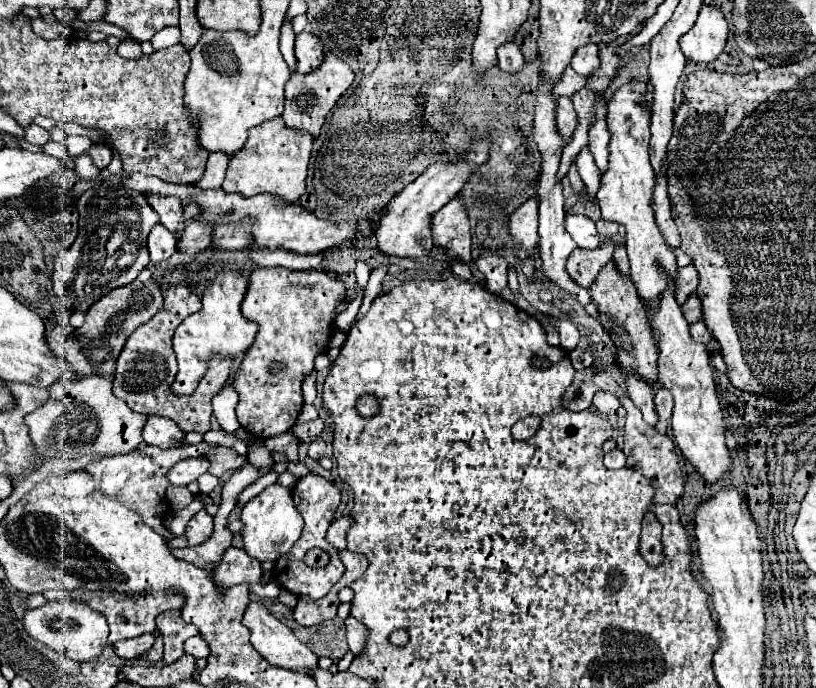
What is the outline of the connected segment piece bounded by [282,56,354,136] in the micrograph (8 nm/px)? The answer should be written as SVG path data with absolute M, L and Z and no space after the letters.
M324 56L324 64L320 64L316 72L294 74L288 80L286 94L284 94L284 114L282 116L284 116L286 126L308 130L312 132L312 136L318 136L326 114L336 104L336 100L350 88L352 80L354 80L354 72L338 56Z

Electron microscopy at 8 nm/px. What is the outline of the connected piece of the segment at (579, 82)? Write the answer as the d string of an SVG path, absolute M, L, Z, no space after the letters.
M568 66L568 68L564 70L564 76L560 76L560 80L556 82L554 92L556 92L558 96L568 96L568 98L572 98L572 94L578 92L580 88L584 88L584 84L586 84L586 78L580 76L580 74L576 74L576 72Z

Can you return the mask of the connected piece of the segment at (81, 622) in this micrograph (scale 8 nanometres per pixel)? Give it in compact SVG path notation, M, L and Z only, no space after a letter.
M68 600L46 602L42 608L28 610L24 614L24 628L32 638L76 662L96 660L108 642L108 624L104 620L104 614L86 608L86 604Z

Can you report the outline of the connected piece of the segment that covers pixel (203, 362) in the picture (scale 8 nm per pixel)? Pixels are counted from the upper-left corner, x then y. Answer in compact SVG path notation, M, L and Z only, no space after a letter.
M220 272L216 280L204 290L200 312L190 314L176 328L172 340L178 358L178 374L172 384L174 396L190 396L204 378L204 372L208 372L208 364L216 354L236 358L238 354L244 354L252 346L252 340L258 334L258 324L244 320L240 312L240 302L244 298L246 286L248 280L242 278L238 272Z

